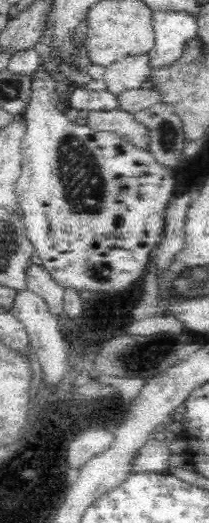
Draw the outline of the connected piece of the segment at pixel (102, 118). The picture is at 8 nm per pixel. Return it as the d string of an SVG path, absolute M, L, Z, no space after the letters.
M120 109L91 110L87 115L87 126L94 130L115 132L127 143L139 149L147 149L146 129L135 118L134 114Z

